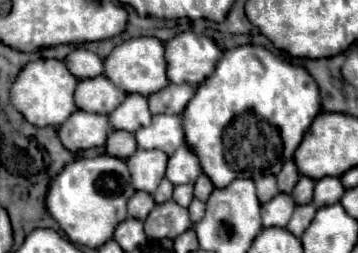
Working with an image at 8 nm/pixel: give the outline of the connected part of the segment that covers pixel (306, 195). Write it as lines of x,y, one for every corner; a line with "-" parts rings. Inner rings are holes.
300,176
294,192
292,192
292,198
296,204
312,204
312,194
314,194
314,180
306,178
306,176

